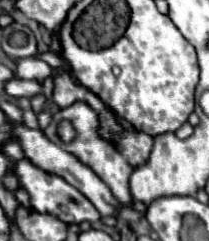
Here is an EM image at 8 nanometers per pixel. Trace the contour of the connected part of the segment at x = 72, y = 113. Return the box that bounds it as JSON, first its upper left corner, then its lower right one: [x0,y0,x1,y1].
[45,101,133,205]

